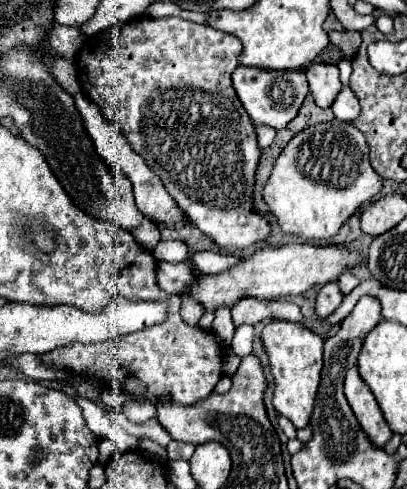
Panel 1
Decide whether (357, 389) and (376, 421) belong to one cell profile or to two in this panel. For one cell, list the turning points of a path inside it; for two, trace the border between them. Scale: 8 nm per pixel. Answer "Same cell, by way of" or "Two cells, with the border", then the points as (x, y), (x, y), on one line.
Same cell, by way of (359, 404)

